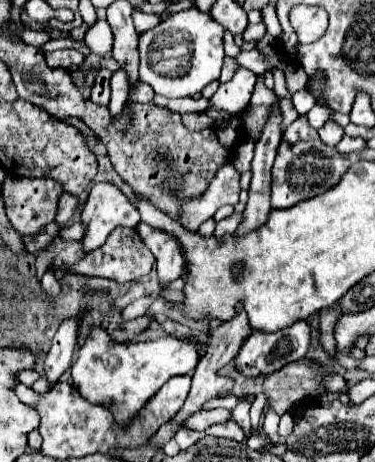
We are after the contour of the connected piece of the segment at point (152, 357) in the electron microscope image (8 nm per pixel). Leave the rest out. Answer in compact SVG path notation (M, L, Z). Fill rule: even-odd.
M92 328L88 342L84 342L74 354L72 384L90 404L108 408L116 424L128 424L138 416L138 410L174 376L194 372L200 360L200 346L196 342L164 336L152 342L114 342L104 328Z

